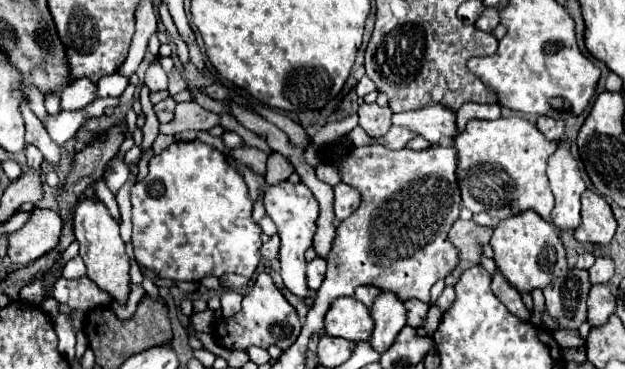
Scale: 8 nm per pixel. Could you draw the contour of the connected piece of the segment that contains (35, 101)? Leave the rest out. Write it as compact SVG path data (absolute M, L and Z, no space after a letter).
M32 88L32 90L28 90L28 96L30 96L30 108L32 108L32 112L44 122L46 116L48 116L48 112L44 108L44 98L40 96L40 90Z

